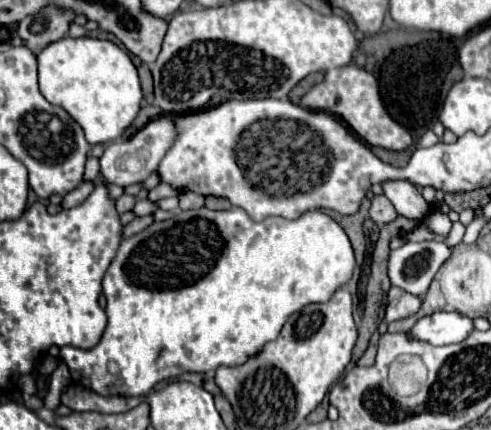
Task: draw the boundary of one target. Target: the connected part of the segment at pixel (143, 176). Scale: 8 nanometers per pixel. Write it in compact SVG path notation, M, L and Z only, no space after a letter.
M169 114L153 118L133 138L125 140L125 142L113 142L105 148L105 152L101 156L101 174L109 184L117 184L117 186L129 186L135 182L143 182L143 180L147 180L147 176L153 170L157 170L161 158L173 146L175 140L177 140L175 118Z

